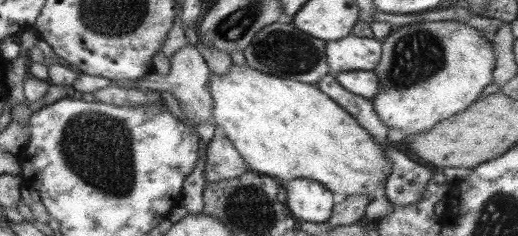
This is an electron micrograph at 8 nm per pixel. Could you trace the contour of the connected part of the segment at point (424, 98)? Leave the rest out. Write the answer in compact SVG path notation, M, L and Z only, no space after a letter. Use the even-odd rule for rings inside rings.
M435 21L399 26L381 39L380 61L372 69L378 79L377 91L370 102L375 116L385 128L403 131L409 139L431 130L437 123L463 111L469 103L477 100L481 90L492 83L494 67L494 50L486 43L482 32L469 27L469 24Z

